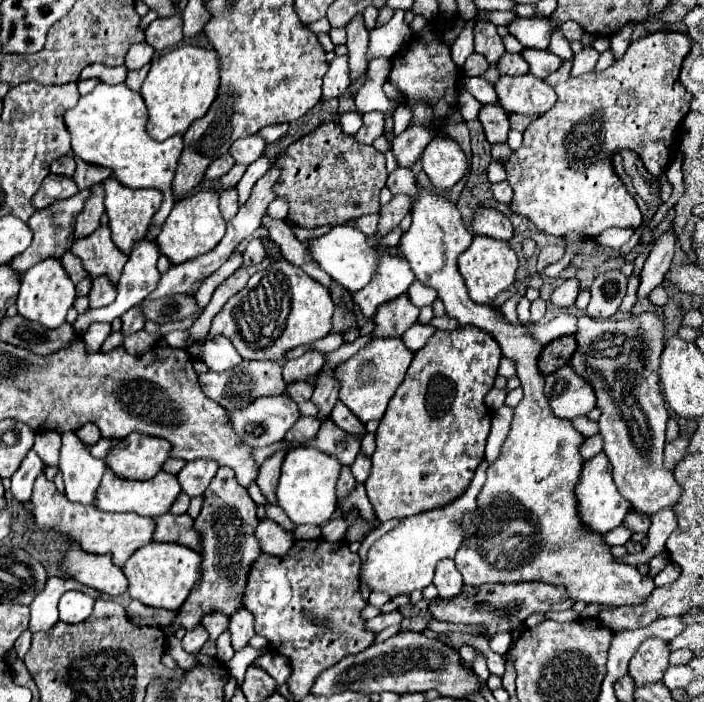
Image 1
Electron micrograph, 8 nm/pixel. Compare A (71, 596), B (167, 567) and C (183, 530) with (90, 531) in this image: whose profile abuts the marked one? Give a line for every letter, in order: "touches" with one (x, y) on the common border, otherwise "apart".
A: apart
B: touches (135, 551)
C: touches (154, 529)

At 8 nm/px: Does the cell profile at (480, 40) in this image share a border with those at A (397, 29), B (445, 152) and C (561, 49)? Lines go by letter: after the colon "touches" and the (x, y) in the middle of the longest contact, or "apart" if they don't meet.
A: apart
B: apart
C: apart

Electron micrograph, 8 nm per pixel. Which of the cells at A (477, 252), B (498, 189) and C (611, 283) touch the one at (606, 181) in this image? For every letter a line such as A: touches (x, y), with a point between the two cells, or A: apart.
A: apart
B: touches (511, 189)
C: apart

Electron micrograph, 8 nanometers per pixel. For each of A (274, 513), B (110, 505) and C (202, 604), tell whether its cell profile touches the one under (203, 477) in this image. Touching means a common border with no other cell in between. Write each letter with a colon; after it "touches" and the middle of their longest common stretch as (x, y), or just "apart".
A: apart
B: touches (178, 482)
C: touches (211, 480)

